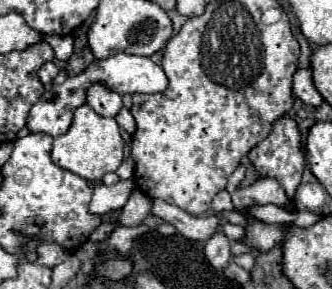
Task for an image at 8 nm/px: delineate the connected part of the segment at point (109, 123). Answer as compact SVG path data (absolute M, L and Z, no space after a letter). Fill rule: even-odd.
M82 104L74 110L72 124L64 136L54 138L52 146L52 162L64 170L70 170L90 182L102 180L106 172L116 172L122 162L124 140L120 136L118 124L114 118L106 118L96 114L88 104Z

